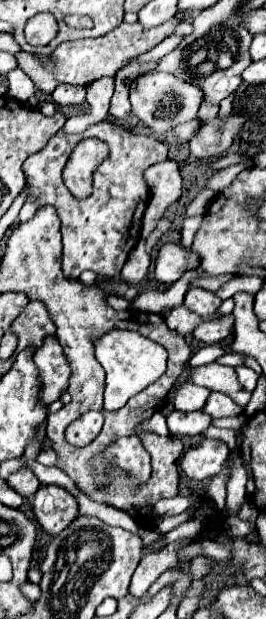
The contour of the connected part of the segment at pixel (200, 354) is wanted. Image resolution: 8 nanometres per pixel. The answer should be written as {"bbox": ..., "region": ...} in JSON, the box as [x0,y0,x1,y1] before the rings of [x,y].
{"bbox":[190,344,226,366],"region":[[[210,344],[210,346],[202,346],[198,348],[192,356],[190,356],[190,366],[202,366],[202,364],[210,364],[210,362],[216,362],[220,356],[224,356],[226,350],[220,346],[220,344]]]}

